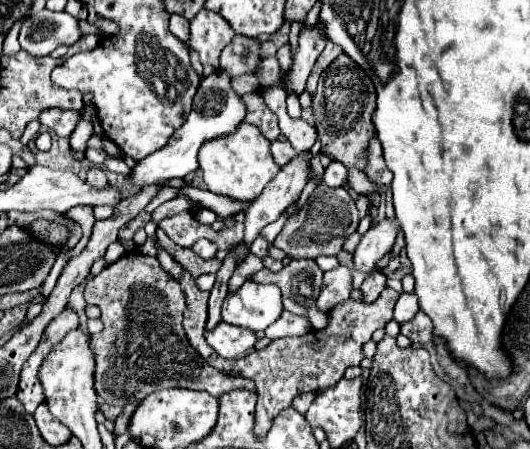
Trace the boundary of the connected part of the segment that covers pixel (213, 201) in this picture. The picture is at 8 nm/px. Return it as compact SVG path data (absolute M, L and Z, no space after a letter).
M193 187L182 188L178 195L186 195L192 201L201 203L203 208L208 208L221 217L244 211L251 202L241 202L222 195L216 195L208 190Z

